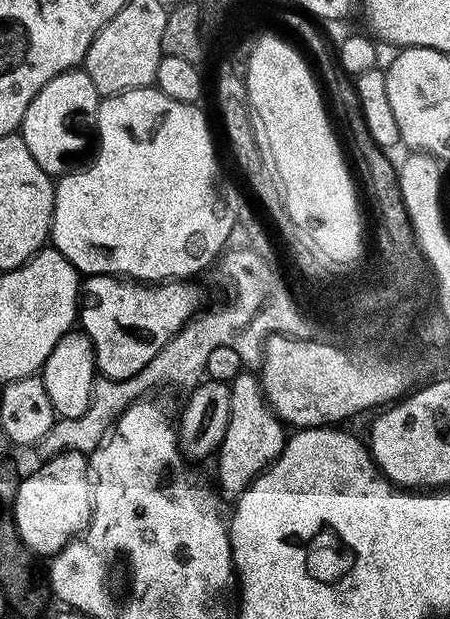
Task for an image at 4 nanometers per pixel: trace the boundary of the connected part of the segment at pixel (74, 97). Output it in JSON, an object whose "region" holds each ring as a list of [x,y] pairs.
{"region":[[[84,70],[61,72],[28,106],[20,134],[32,158],[40,162],[51,178],[61,178],[90,163],[98,142],[98,105],[100,97],[89,74]]]}

